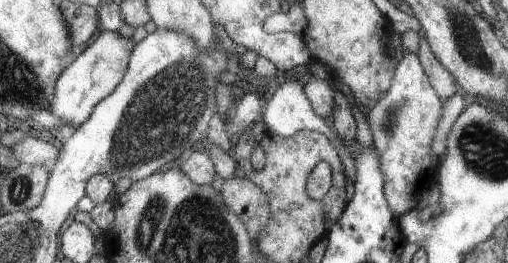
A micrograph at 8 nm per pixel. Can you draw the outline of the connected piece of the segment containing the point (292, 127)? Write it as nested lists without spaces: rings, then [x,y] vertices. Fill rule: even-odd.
[[[288,79],[280,84],[272,93],[270,99],[265,103],[264,111],[260,116],[265,125],[266,134],[276,134],[280,137],[288,137],[300,130],[312,130],[324,134],[334,148],[336,148],[338,158],[342,163],[342,168],[344,168],[344,176],[347,180],[354,181],[356,170],[352,154],[346,146],[341,144],[335,133],[330,131],[330,129],[324,124],[325,119],[314,113],[310,101],[308,101],[308,98],[304,93],[303,86],[300,85],[297,80]],[[340,149],[342,149],[342,151],[340,151]]]

